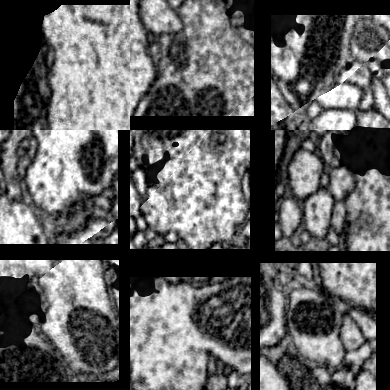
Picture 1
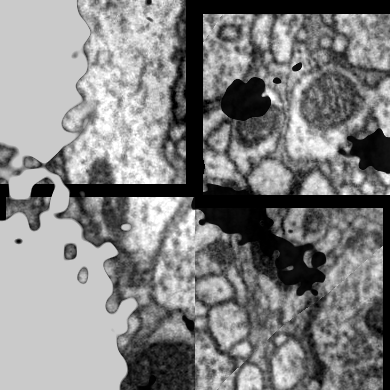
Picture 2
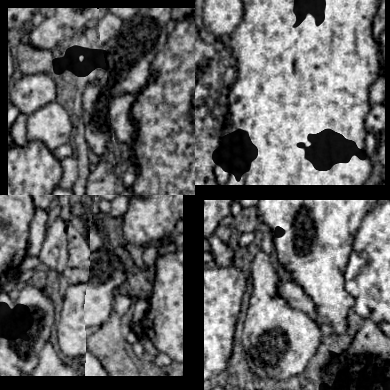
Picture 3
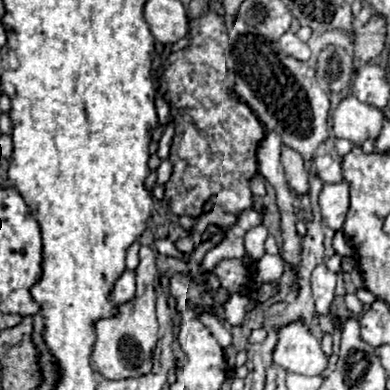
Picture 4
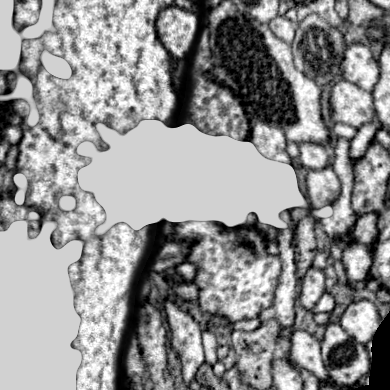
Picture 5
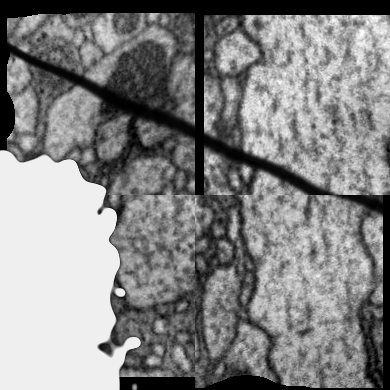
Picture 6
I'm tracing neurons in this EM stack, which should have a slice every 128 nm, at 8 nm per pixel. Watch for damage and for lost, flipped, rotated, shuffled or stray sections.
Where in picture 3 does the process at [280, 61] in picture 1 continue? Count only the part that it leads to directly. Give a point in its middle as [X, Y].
[124, 126]

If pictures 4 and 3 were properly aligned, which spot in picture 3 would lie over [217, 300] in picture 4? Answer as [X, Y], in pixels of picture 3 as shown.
[156, 257]

